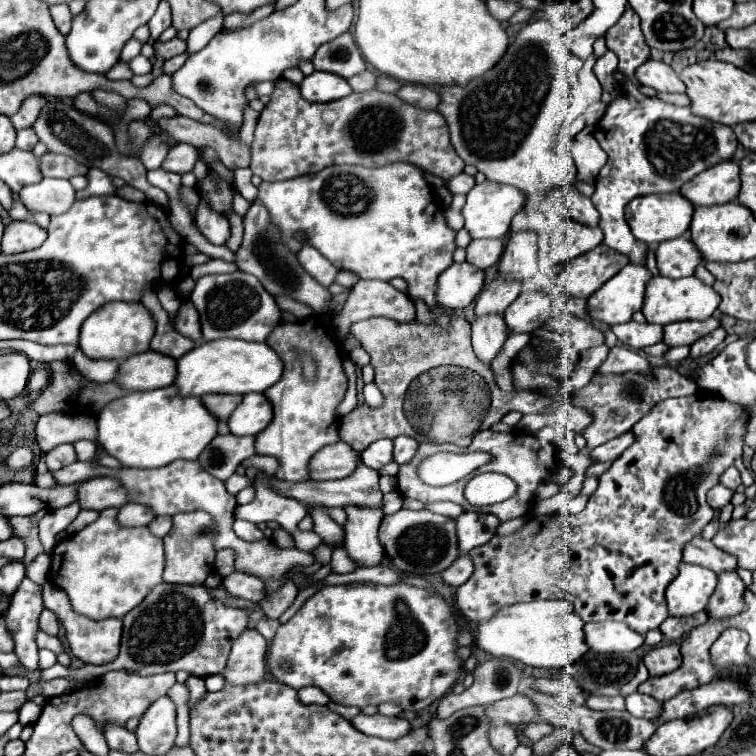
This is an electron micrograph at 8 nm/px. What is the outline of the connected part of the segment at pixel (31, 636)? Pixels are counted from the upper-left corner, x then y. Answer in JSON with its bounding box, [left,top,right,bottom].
[5,578,43,670]

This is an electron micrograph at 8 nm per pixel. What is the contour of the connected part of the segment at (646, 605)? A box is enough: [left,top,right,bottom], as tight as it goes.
[457,392,749,634]

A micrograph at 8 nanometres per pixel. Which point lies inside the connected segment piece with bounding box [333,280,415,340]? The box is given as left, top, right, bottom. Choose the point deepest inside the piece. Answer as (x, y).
(367, 298)

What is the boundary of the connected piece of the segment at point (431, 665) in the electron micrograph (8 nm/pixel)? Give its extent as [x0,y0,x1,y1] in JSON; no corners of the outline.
[269,584,463,712]

